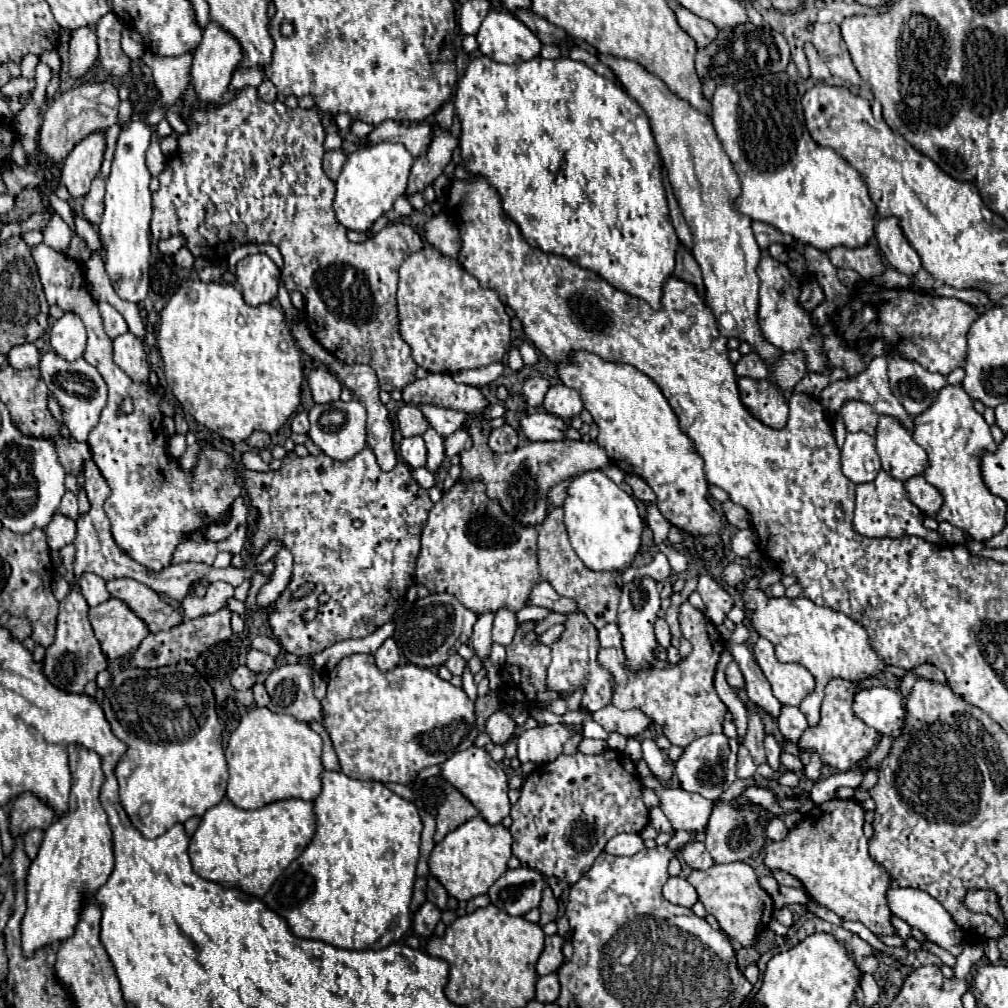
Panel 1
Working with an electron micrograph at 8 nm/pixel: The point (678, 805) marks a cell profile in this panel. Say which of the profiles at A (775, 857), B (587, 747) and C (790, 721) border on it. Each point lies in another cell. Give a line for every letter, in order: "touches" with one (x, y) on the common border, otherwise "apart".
A: apart
B: apart
C: apart

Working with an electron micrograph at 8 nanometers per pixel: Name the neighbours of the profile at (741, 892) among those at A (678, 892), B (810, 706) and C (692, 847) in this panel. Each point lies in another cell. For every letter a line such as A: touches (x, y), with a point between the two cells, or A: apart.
A: touches (694, 887)
B: apart
C: touches (704, 870)

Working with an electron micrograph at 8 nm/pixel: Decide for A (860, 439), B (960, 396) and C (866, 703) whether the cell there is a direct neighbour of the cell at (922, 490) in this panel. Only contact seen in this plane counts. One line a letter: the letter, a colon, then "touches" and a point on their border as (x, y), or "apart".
A: apart
B: touches (938, 492)
C: apart

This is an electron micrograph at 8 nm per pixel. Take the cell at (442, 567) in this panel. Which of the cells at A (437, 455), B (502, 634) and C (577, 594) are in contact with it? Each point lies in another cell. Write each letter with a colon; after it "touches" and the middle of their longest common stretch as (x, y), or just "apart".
A: apart
B: touches (505, 608)
C: touches (537, 553)

